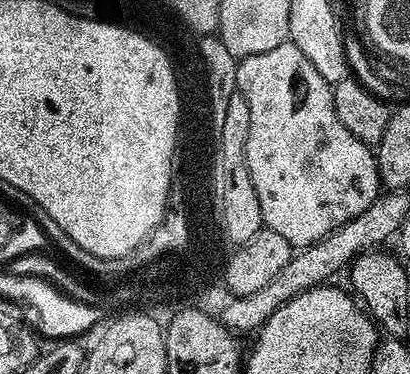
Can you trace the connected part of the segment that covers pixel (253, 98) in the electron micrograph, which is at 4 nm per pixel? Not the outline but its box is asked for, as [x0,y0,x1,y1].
[235,39,380,247]

